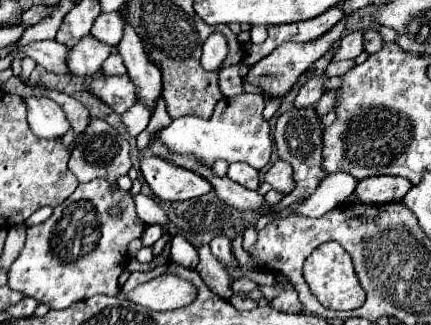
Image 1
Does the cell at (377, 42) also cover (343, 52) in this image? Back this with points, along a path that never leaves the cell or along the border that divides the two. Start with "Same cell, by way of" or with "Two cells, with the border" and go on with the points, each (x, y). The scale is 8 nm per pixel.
Two cells, with the border (364, 50), (363, 43), (366, 30)

